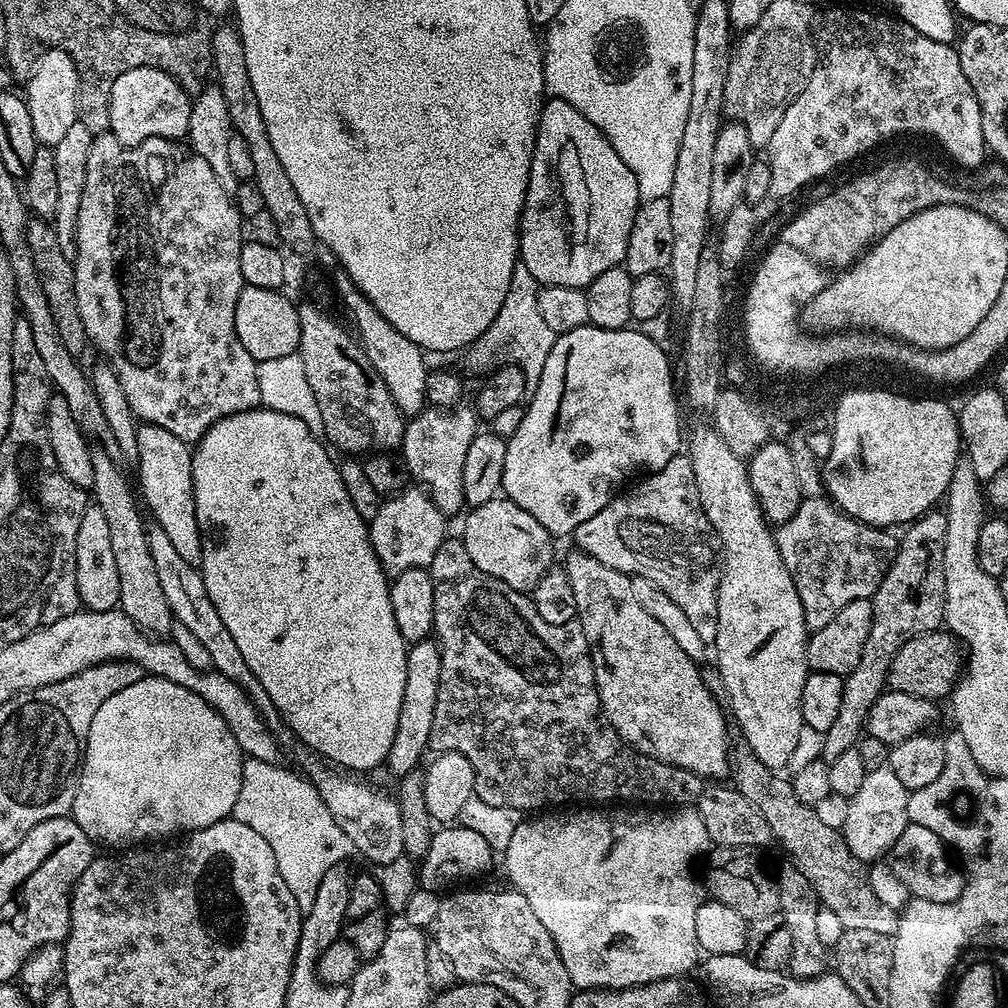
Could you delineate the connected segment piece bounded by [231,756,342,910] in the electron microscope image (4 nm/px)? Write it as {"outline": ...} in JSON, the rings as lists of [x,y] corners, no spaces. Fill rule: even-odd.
{"outline":[[[253,756],[245,759],[242,790],[238,790],[238,802],[234,802],[231,819],[246,822],[250,830],[266,838],[270,850],[274,850],[274,862],[278,862],[282,882],[286,882],[290,894],[294,894],[296,905],[307,910],[314,906],[314,894],[318,894],[322,874],[326,874],[329,867],[324,859],[339,854],[342,835],[311,781],[299,771],[283,768],[282,764],[262,762]]]}

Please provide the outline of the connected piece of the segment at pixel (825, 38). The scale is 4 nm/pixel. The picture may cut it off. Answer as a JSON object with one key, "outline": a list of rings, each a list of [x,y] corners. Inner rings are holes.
{"outline":[[[828,8],[824,13],[820,16],[820,21],[815,21],[814,24],[814,39],[816,42],[816,51],[818,53],[818,63],[814,71],[812,72],[812,77],[810,78],[810,82],[806,82],[806,90],[802,90],[802,94],[798,94],[798,98],[794,98],[794,102],[791,106],[786,110],[786,114],[782,114],[782,122],[778,122],[778,130],[774,130],[774,138],[770,138],[770,142],[768,143],[768,147],[766,149],[766,163],[770,166],[770,190],[772,191],[772,196],[779,198],[782,196],[790,196],[796,193],[799,193],[799,188],[803,186],[803,184],[808,184],[811,180],[816,180],[819,176],[824,176],[827,172],[832,172],[835,170],[839,164],[848,164],[851,162],[855,156],[860,156],[863,152],[868,152],[872,147],[875,146],[879,140],[888,140],[891,136],[904,136],[907,137],[911,133],[915,133],[917,131],[927,131],[929,136],[935,143],[940,143],[942,147],[945,148],[946,151],[949,152],[950,155],[953,156],[954,159],[957,160],[959,167],[964,170],[973,170],[985,163],[986,160],[986,145],[984,142],[984,135],[982,134],[982,110],[980,109],[980,103],[978,102],[978,98],[974,94],[974,86],[970,86],[970,82],[966,79],[966,74],[962,74],[962,62],[960,61],[960,53],[957,51],[953,45],[943,44],[942,42],[934,42],[934,38],[926,38],[926,34],[918,34],[918,30],[914,30],[914,26],[910,26],[905,20],[897,18],[892,14],[884,14],[888,16],[879,16],[876,12],[859,12],[856,8]]]}

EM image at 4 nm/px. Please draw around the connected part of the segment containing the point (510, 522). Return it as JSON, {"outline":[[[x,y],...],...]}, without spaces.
{"outline":[[[497,498],[482,506],[472,508],[464,520],[462,539],[466,546],[466,554],[470,554],[470,562],[478,566],[486,574],[498,578],[506,586],[525,594],[531,593],[532,588],[553,567],[552,543],[554,537],[522,506],[513,500]]]}

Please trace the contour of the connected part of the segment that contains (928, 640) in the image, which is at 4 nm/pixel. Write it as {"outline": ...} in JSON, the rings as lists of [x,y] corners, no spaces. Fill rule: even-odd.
{"outline":[[[937,630],[911,638],[890,662],[887,687],[894,692],[914,694],[933,702],[951,697],[962,675],[962,645],[951,632]]]}

